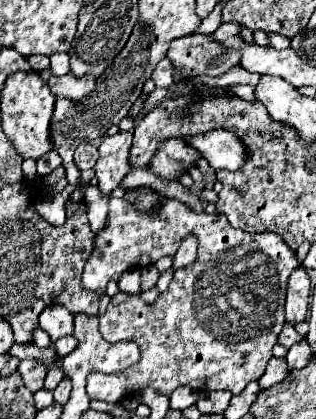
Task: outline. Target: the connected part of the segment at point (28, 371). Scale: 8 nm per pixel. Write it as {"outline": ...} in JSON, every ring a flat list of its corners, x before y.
{"outline":[[28,359,28,361,20,361,20,365,18,365,18,373,20,373,20,377,22,377,24,387,26,387,28,391,34,393,34,391,42,389,48,369,46,369,40,361]]}

